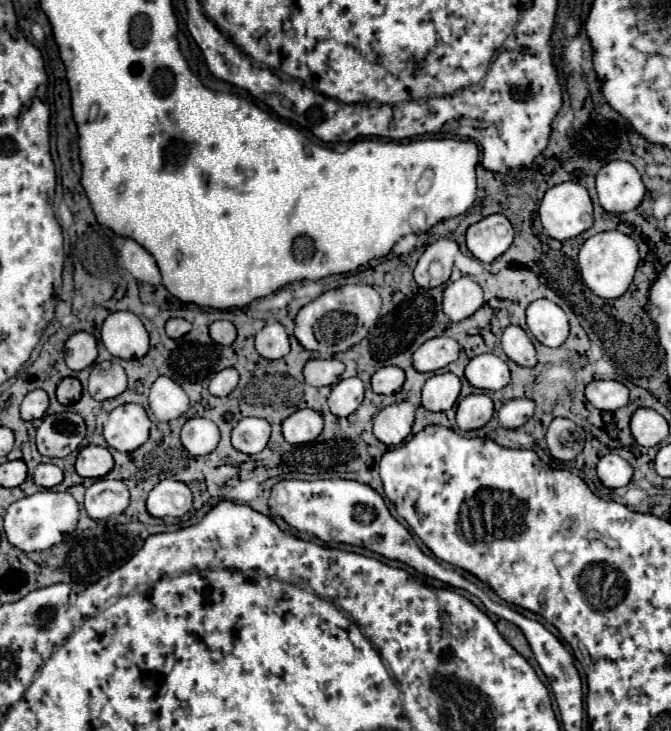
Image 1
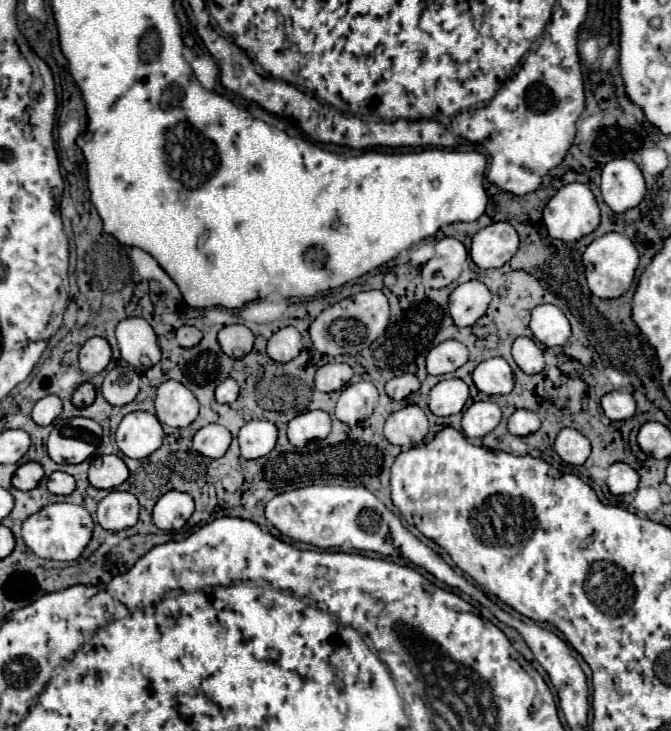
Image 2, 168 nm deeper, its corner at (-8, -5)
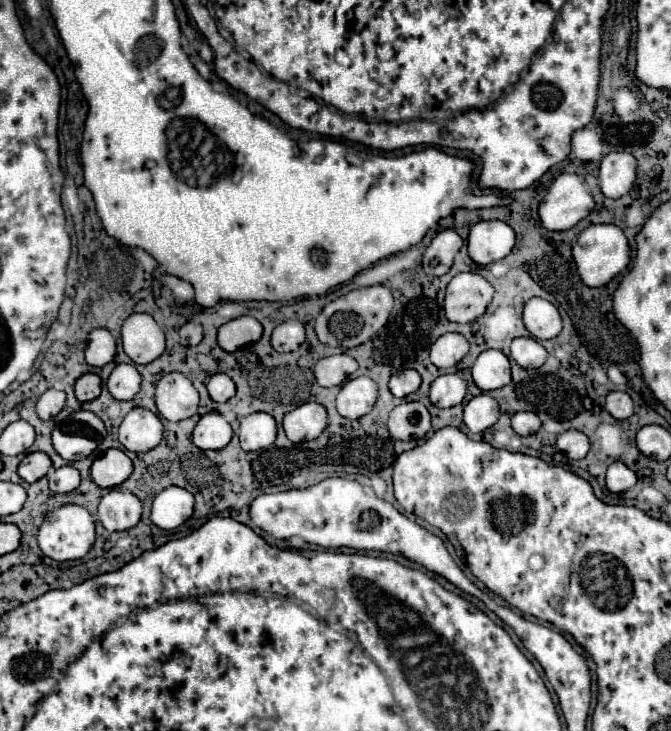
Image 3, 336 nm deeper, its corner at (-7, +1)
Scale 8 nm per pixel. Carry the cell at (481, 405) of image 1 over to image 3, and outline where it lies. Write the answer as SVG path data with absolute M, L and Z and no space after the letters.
M488 394L474 396L464 408L464 424L474 434L488 430L498 418L500 418L498 402Z

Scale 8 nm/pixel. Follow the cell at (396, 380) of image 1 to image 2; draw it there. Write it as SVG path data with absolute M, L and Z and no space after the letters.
M403 374L403 376L397 376L397 378L389 380L389 382L385 384L385 390L387 390L389 398L393 398L393 400L403 400L403 398L407 398L409 394L413 394L413 392L419 390L419 380L417 380L417 376L413 376L413 374Z

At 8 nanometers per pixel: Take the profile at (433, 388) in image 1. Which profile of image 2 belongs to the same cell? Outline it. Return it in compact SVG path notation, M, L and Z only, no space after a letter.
M459 378L441 380L437 386L431 388L429 394L429 410L437 416L451 416L463 410L469 398L469 388Z

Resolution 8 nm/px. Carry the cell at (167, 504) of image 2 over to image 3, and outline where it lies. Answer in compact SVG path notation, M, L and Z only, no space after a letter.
M168 486L154 498L150 520L160 530L174 530L184 524L192 516L192 512L194 496L180 486Z

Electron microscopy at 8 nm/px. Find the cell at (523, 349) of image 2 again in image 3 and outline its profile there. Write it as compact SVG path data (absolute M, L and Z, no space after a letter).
M516 338L512 342L512 360L520 368L526 368L526 370L540 368L546 362L546 356L548 356L548 352L534 338Z

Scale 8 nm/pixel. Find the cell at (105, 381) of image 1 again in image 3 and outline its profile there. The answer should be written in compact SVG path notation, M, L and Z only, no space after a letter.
M118 364L108 378L108 390L116 400L132 400L140 390L140 380L132 364Z

